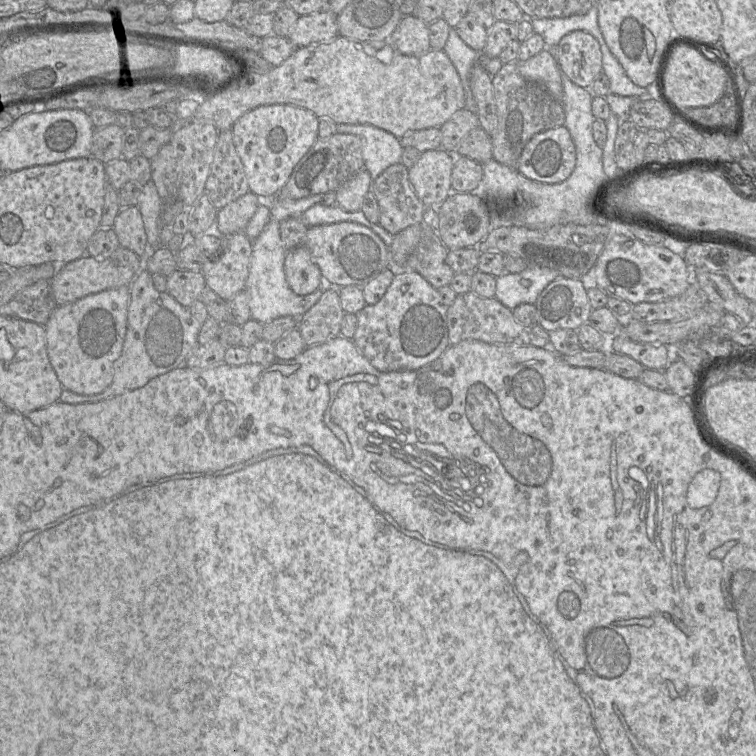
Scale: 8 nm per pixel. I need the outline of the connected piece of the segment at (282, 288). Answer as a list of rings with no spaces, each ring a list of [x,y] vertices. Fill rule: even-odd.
[[[323,194],[313,195],[299,200],[282,200],[276,197],[267,202],[270,209],[270,220],[261,234],[252,242],[250,268],[245,289],[249,294],[251,319],[267,324],[279,317],[292,316],[300,318],[329,289],[332,284],[322,276],[321,287],[308,295],[298,295],[289,287],[284,271],[284,261],[287,251],[280,236],[280,223],[290,216],[298,215],[313,202],[322,199]]]

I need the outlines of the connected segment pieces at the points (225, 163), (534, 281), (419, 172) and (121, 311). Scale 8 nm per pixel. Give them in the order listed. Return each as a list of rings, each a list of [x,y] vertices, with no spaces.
[[[232,130],[221,131],[205,184],[205,195],[219,210],[249,191],[244,166],[233,143]]]
[[[529,264],[520,273],[497,277],[495,298],[511,310],[521,304],[535,304],[543,289],[561,276],[557,270]]]
[[[442,149],[422,152],[408,178],[425,207],[441,205],[452,193],[451,176],[456,156]]]
[[[129,285],[87,295],[57,306],[44,325],[50,363],[63,386],[82,395],[95,395],[113,380],[114,363],[122,352],[127,331]]]

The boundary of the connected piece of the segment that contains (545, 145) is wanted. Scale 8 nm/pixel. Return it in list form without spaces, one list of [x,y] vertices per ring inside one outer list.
[[[562,125],[535,134],[524,147],[516,169],[531,180],[555,184],[566,180],[575,165],[575,145]]]

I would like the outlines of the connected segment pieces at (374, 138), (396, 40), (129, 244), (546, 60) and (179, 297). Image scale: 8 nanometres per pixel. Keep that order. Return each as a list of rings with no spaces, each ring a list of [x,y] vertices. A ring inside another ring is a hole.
[[[337,124],[336,134],[353,134],[361,139],[364,169],[370,173],[372,179],[375,179],[388,167],[401,163],[404,148],[400,140],[390,132],[370,124]]]
[[[414,15],[403,16],[390,40],[400,53],[422,56],[431,50],[428,25]]]
[[[137,206],[122,208],[116,215],[112,228],[121,247],[147,258],[149,247],[142,215]]]
[[[543,49],[525,61],[518,61],[518,71],[526,80],[545,87],[550,95],[562,102],[563,82],[561,70],[554,56]]]
[[[177,269],[166,279],[166,292],[185,307],[190,307],[199,300],[199,295],[206,288],[205,278],[201,272]]]

